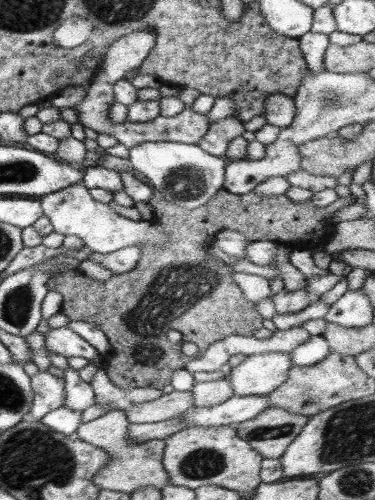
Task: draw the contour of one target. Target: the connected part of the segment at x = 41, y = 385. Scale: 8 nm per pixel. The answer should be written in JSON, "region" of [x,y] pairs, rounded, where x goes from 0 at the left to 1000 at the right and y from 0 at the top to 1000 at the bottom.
{"region":[[[99,744],[80,756],[91,784],[77,836],[107,842],[125,826],[171,812],[173,760],[131,744]]]}

